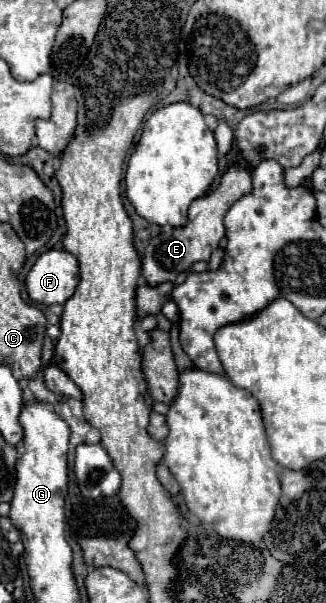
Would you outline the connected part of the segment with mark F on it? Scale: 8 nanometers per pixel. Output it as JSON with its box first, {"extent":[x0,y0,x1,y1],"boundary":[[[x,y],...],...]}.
{"extent":[27,249,79,305],"boundary":[[[59,249],[45,251],[27,275],[27,293],[43,305],[65,303],[79,283],[77,259]]]}

